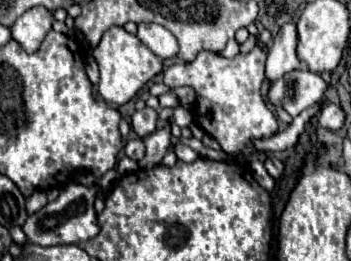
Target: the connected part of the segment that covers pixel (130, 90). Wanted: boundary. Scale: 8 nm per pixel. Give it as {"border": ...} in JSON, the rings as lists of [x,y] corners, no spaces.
{"border":[[[120,26],[110,28],[102,36],[102,42],[96,48],[92,48],[92,56],[100,66],[98,94],[114,106],[122,106],[130,102],[148,80],[152,80],[156,74],[162,72],[162,60],[154,52],[150,52],[134,34],[128,34]]]}

